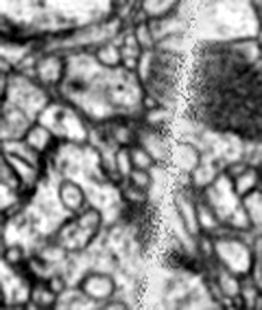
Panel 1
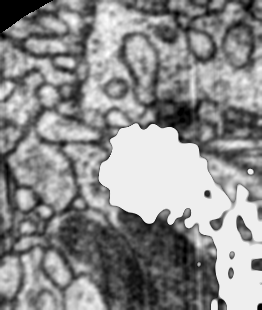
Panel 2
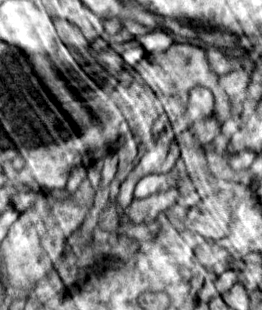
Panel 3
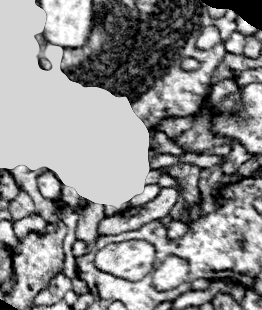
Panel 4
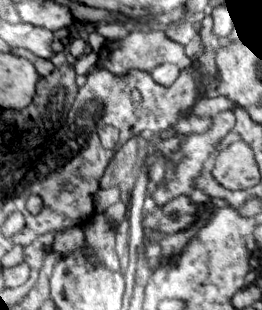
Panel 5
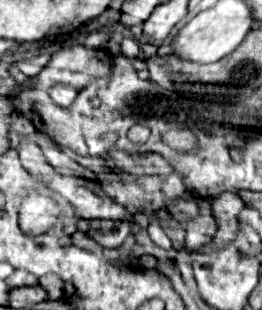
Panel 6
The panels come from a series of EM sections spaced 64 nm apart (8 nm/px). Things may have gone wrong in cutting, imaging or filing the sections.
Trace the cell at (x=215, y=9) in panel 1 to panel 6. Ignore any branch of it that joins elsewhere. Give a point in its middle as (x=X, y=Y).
(x=211, y=35)

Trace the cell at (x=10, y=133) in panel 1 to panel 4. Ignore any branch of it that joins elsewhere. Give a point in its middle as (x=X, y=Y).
(x=23, y=204)

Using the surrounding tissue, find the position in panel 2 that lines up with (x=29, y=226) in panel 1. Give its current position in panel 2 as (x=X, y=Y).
(x=116, y=33)

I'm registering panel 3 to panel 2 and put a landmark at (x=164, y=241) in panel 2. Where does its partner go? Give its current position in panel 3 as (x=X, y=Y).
(x=40, y=133)

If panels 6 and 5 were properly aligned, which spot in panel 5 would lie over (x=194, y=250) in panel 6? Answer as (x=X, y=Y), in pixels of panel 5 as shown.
(x=114, y=270)

